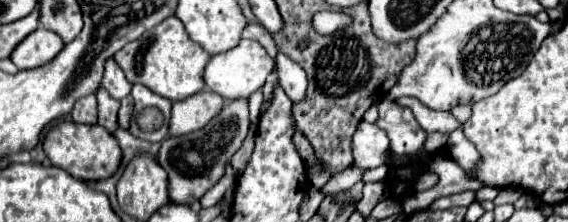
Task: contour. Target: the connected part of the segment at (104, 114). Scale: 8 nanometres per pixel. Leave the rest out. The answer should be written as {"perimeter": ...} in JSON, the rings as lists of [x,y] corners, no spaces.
{"perimeter":[[[99,88],[95,92],[97,96],[97,102],[99,102],[99,124],[103,128],[107,128],[109,132],[115,132],[117,128],[117,108],[119,108],[119,102],[113,100],[105,88]]]}

